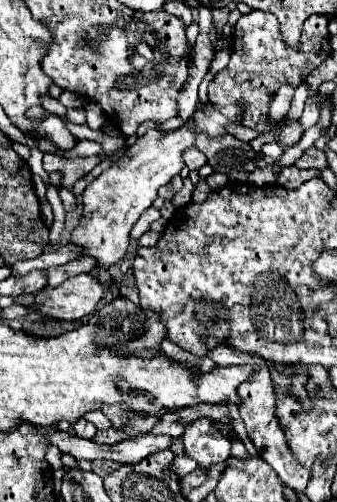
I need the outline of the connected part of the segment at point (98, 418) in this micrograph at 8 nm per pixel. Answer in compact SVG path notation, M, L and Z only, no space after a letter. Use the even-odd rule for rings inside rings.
M91 411L91 413L87 413L87 421L91 421L97 429L107 429L109 425L111 425L111 421L103 415L103 411Z

